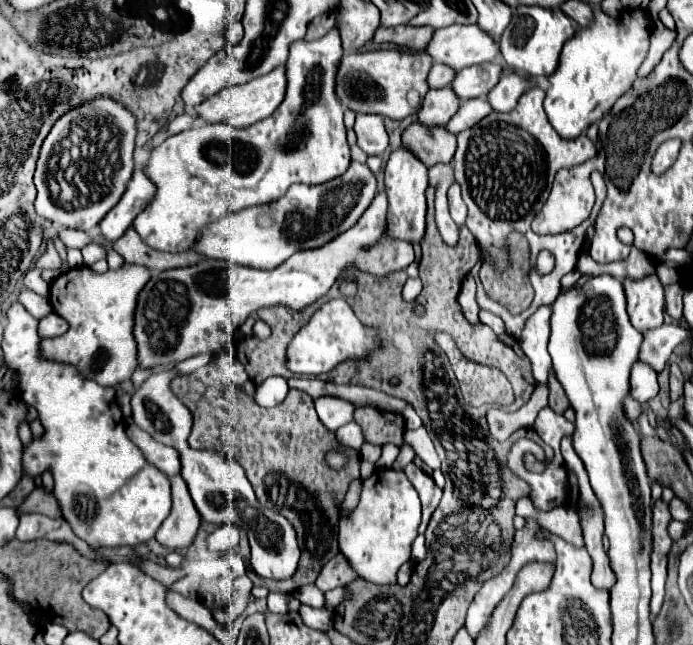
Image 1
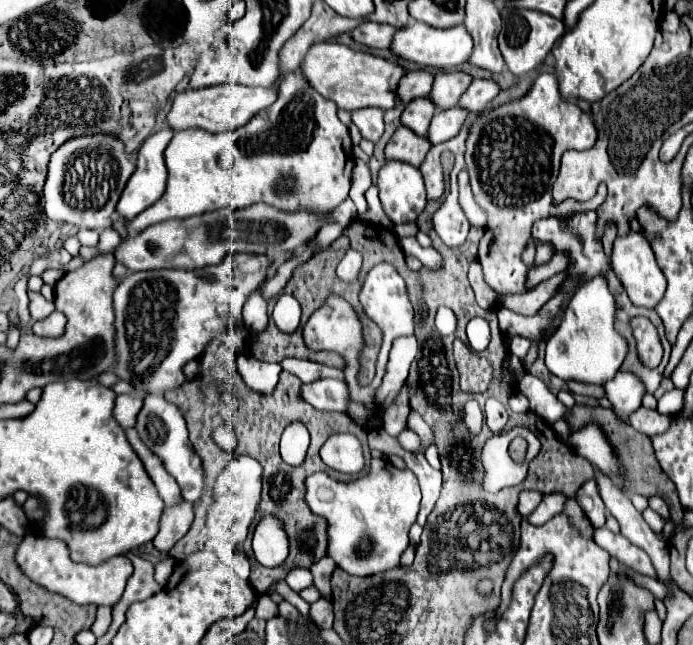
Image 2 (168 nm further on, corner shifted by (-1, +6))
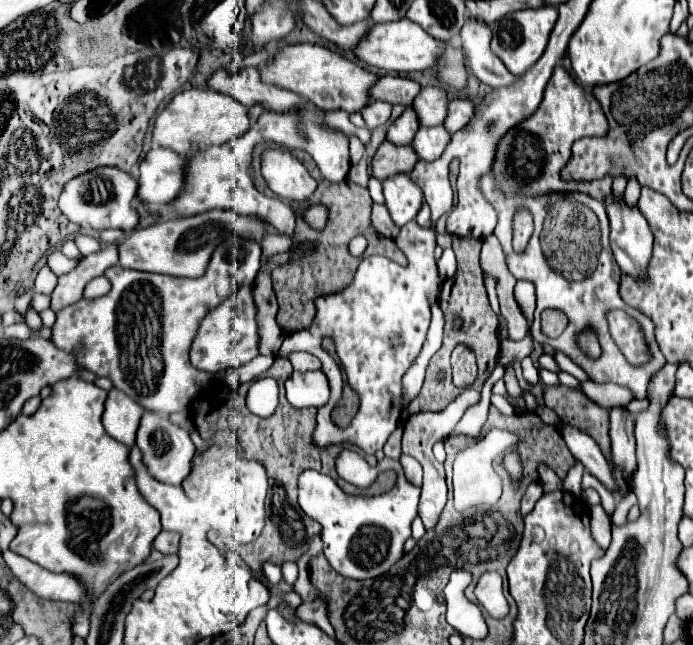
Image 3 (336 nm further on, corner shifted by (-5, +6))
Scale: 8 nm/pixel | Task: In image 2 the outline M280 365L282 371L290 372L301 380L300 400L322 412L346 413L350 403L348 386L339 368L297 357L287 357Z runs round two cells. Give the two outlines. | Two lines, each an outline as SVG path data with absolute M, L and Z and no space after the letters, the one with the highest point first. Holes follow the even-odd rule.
M287 357L280 363L282 371L290 372L291 375L297 376L302 383L331 378L344 380L344 374L339 368L330 368L325 364L317 364L304 358Z
M331 378L302 383L300 400L322 412L346 413L350 403L347 388L344 380Z

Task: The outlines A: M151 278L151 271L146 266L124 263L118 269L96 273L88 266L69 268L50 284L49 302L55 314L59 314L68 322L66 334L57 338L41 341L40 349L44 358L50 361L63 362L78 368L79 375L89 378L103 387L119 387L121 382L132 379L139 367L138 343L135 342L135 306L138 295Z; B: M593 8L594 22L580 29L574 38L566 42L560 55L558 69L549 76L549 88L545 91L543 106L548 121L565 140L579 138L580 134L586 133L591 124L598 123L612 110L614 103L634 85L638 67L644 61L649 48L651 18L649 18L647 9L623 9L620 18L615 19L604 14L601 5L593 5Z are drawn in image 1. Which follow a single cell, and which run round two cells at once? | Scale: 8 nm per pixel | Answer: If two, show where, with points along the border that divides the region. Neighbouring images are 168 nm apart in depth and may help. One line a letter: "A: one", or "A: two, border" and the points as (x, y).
A: one
B: one

